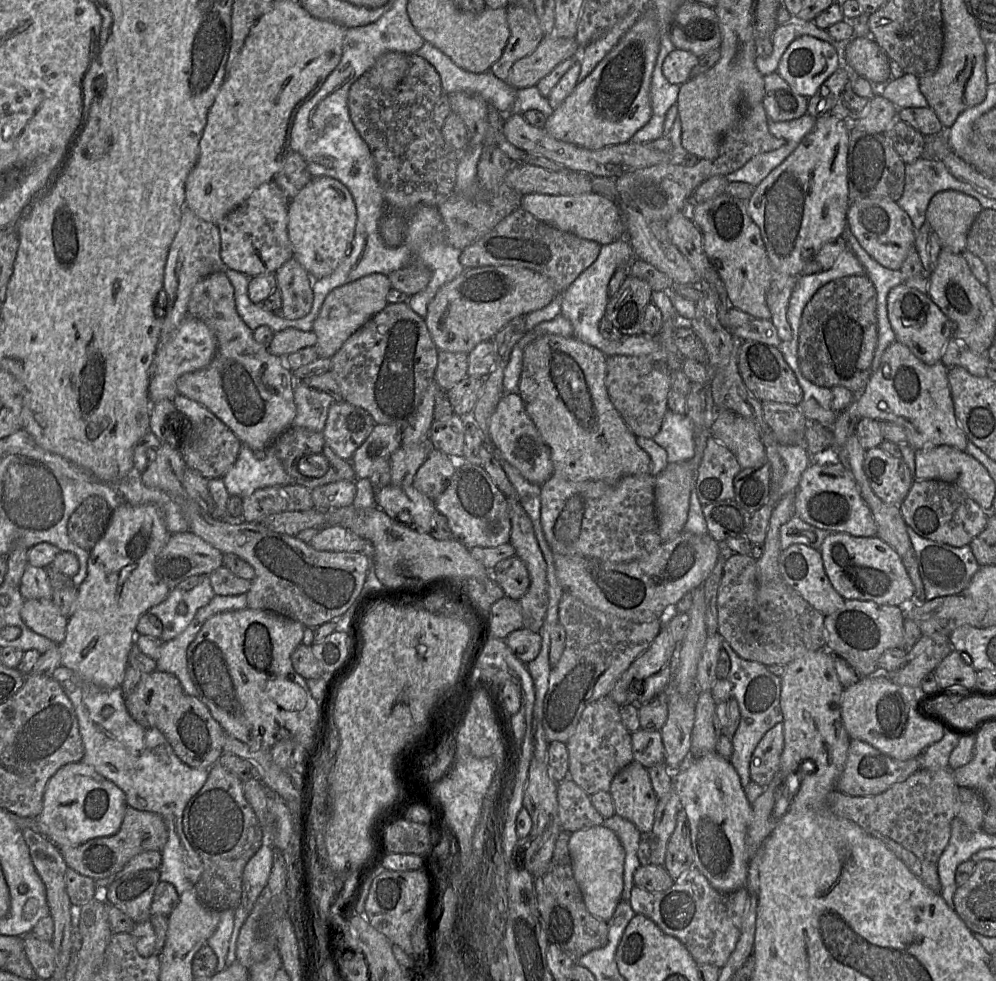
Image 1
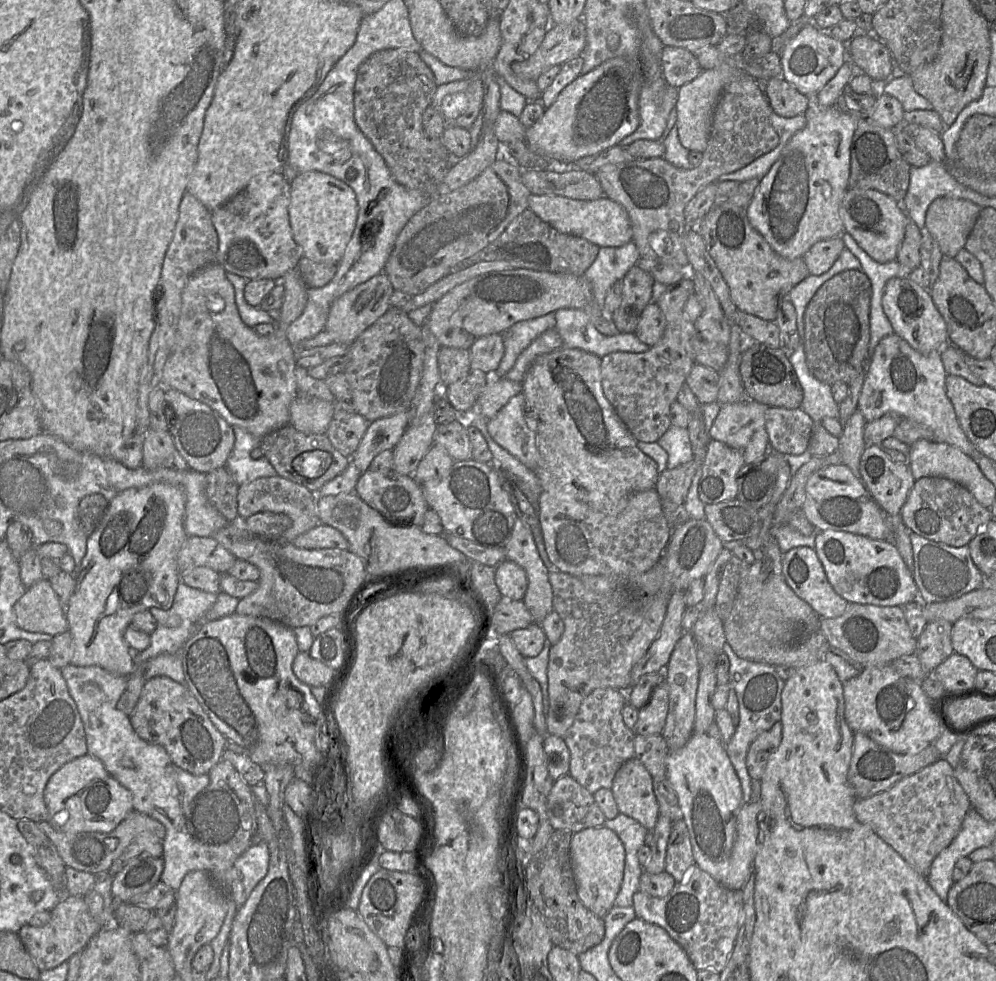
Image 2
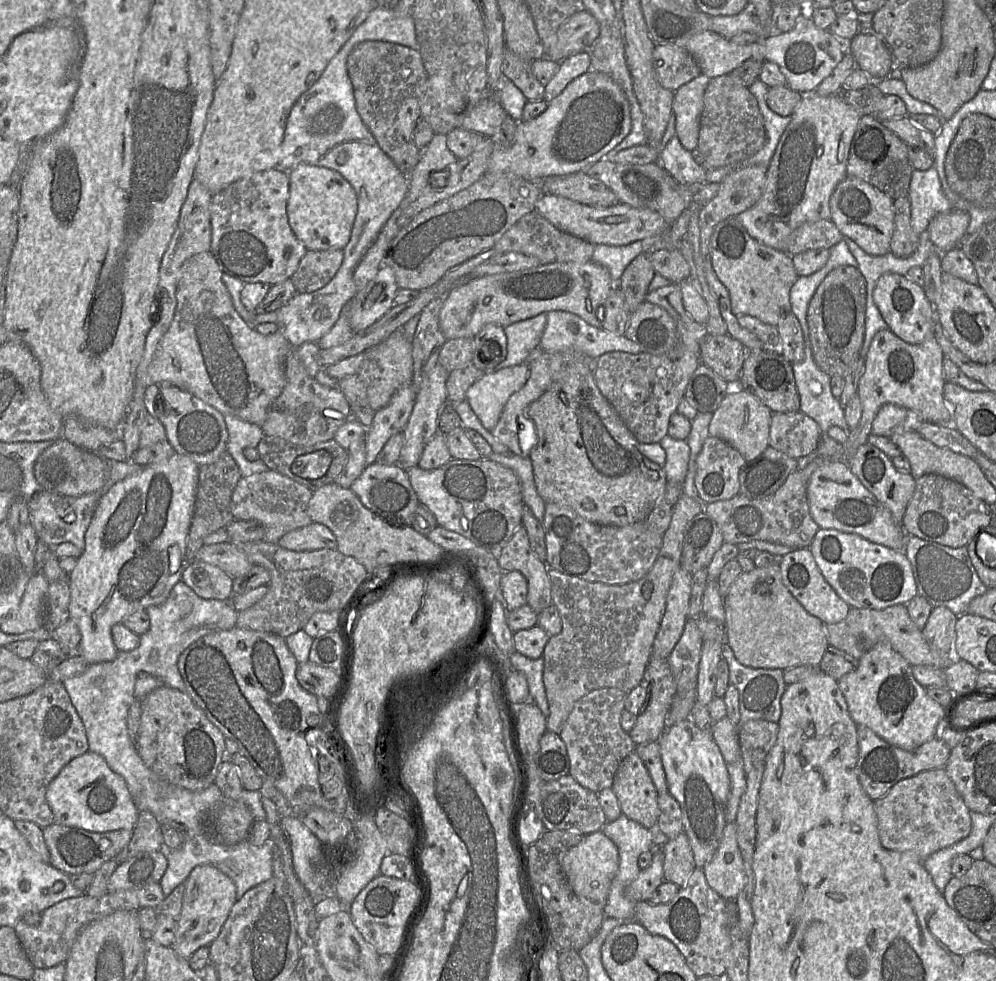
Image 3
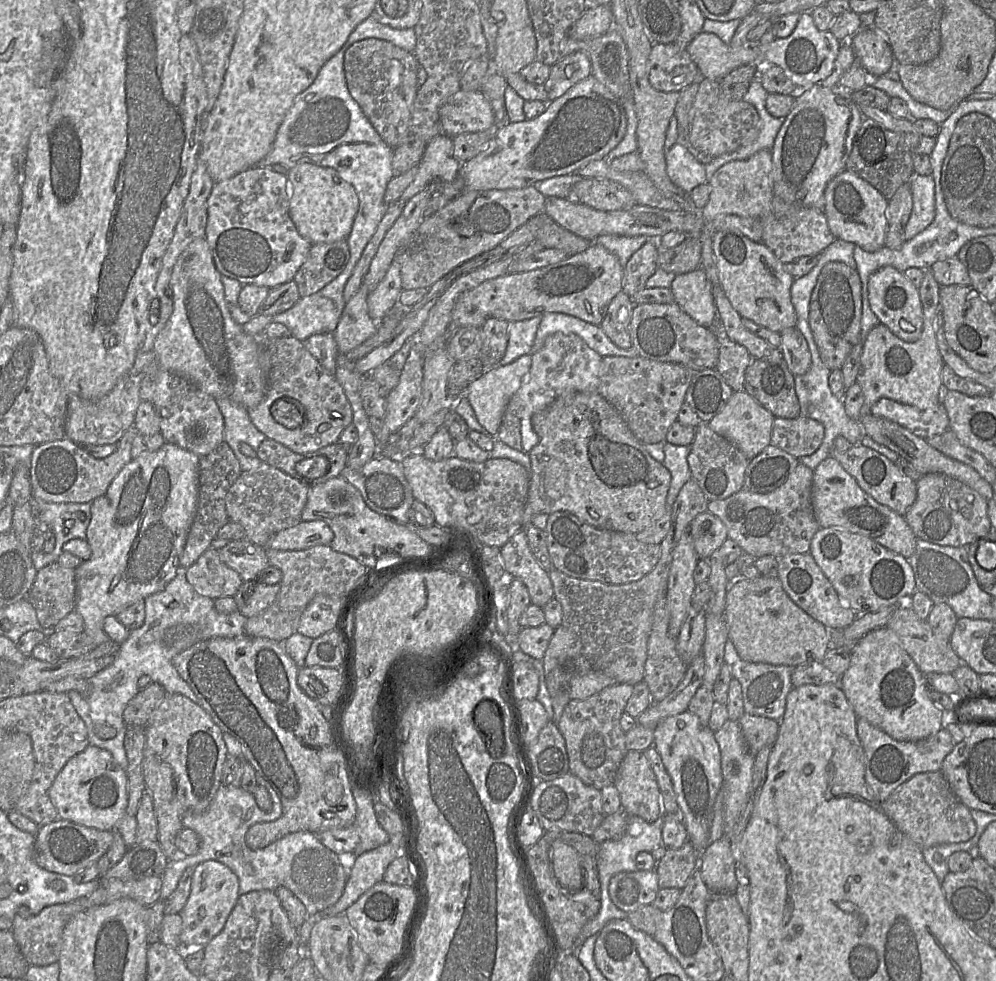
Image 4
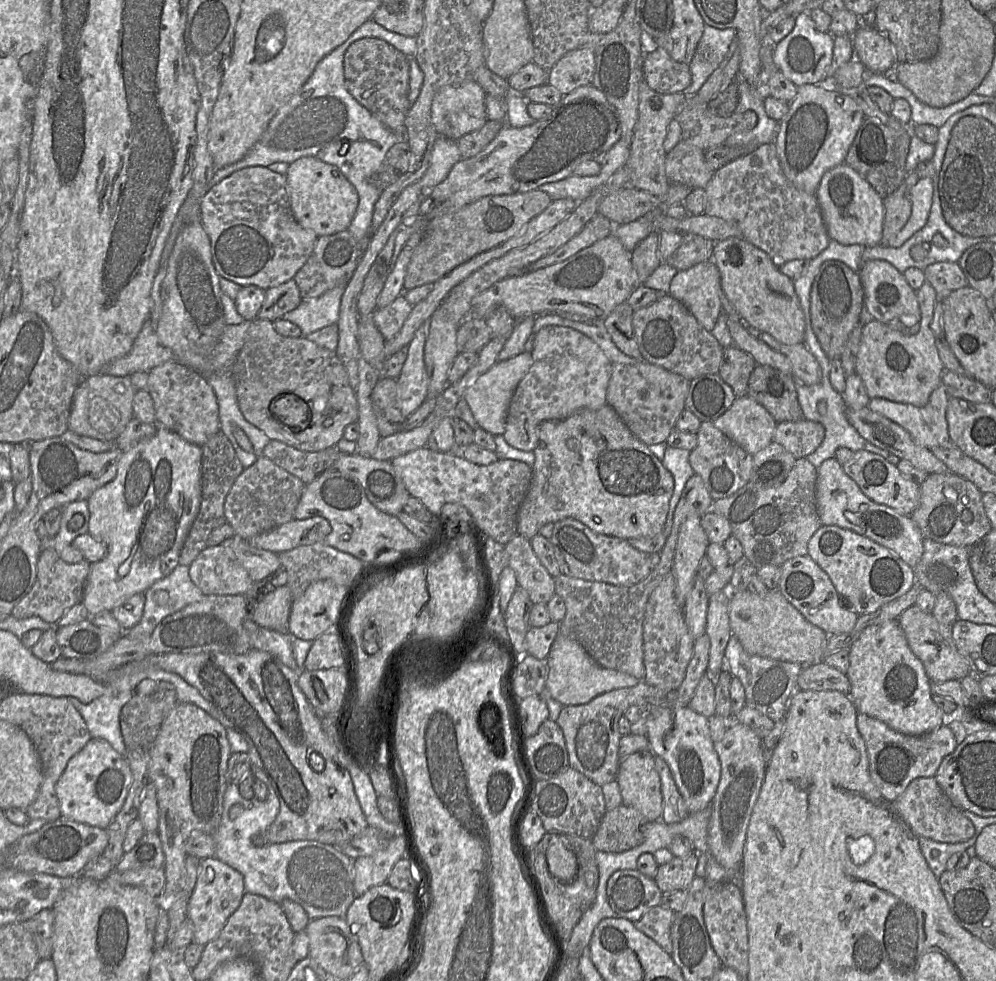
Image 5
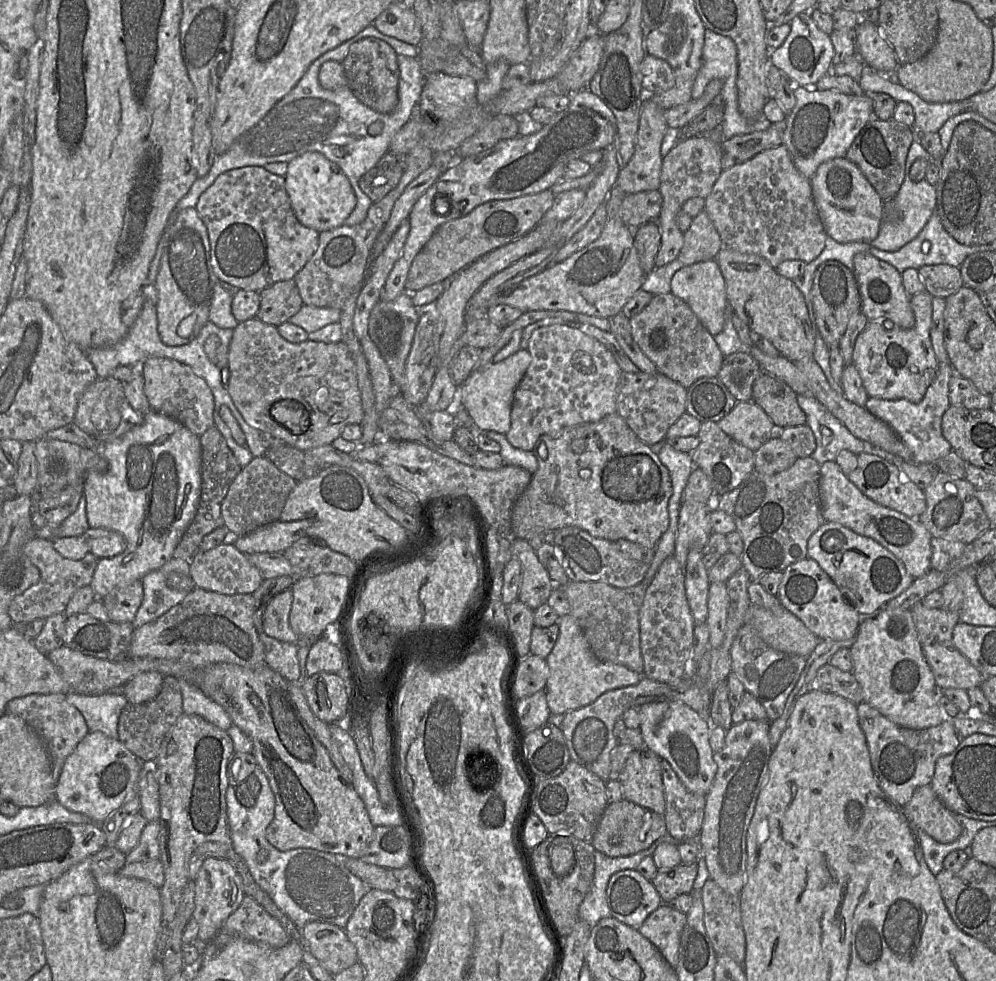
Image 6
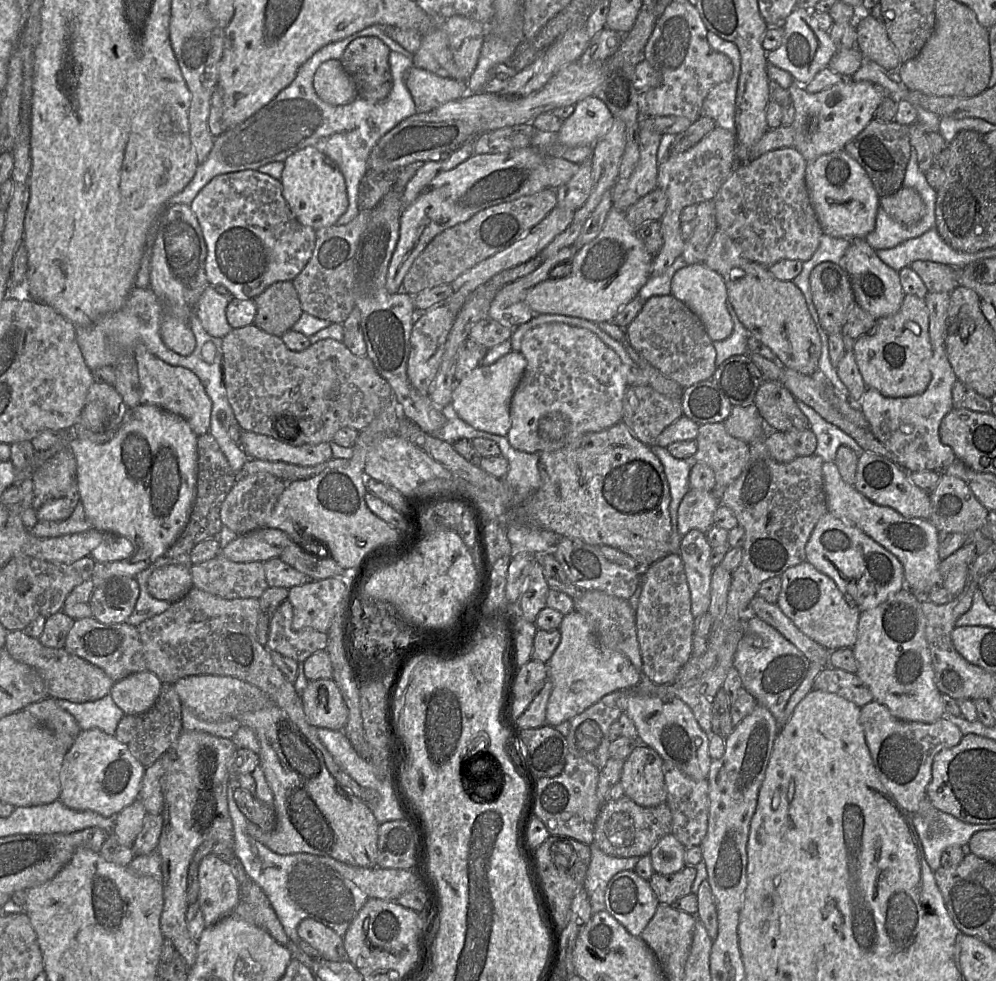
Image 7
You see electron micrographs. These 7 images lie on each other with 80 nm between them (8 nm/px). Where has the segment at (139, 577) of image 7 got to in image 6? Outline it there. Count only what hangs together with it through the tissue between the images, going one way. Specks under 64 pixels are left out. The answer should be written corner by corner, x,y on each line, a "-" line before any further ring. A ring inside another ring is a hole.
171,559
141,579
143,599
134,620
130,623
134,630
162,616
189,594
172,590
166,584
169,573
189,575
189,567
190,561

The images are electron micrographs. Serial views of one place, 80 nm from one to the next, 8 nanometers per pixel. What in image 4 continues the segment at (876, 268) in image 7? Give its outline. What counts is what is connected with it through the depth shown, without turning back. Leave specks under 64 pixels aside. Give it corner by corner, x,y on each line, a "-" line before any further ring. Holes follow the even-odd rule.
886,266
874,272
868,281
868,298
879,322
905,342
916,342
923,330
923,307
919,288
897,269

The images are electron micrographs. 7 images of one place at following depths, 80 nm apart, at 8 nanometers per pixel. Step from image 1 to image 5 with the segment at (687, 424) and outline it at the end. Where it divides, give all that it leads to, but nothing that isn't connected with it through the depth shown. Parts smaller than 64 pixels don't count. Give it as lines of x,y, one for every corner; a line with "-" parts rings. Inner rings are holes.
668,445
661,461
674,478
674,490
669,502
666,523
662,531
666,537
671,533
674,512
680,500
682,491
687,481
695,474
689,462
690,452
691,451
686,449
674,448

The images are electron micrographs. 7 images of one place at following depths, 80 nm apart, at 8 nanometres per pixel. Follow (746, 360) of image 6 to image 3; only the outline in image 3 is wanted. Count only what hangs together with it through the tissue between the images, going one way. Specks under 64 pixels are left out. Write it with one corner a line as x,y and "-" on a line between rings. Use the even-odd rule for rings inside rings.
706,335
700,344
700,362
728,383
740,382
747,353
746,347
729,335

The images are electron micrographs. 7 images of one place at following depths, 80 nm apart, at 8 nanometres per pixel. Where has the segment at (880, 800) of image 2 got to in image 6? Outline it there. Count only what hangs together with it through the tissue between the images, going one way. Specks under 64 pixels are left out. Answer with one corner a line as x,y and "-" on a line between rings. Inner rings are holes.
930,784
917,788
910,801
903,807
906,816
917,830
925,831
940,843
951,843
957,840
963,831
954,813
949,810
934,792

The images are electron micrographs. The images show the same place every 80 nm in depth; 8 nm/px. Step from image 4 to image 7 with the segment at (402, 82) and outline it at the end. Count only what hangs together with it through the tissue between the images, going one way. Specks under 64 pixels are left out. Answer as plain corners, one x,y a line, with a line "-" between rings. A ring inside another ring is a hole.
375,36
357,38
345,49
341,62
355,83
358,98
376,103
389,95
393,85
390,52

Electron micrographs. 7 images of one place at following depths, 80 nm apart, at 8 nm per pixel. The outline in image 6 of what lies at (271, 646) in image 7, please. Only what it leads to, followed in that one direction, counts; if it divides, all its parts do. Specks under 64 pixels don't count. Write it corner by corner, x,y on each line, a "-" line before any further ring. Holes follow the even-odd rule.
292,589
279,593
268,603
263,616
263,631
281,642
312,645
317,639
300,639
290,627
289,616
292,607

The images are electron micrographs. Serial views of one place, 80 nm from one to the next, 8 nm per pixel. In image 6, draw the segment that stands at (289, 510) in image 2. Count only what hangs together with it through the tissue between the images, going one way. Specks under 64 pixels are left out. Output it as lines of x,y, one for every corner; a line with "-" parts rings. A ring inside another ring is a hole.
266,456
254,457
234,479
222,501
223,526
232,537
240,537
278,521
296,484
297,481
280,471

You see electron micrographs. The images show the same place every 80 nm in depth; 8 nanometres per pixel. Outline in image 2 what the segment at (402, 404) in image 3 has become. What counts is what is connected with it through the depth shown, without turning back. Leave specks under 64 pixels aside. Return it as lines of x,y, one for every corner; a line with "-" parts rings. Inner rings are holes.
410,410
372,421
351,457
361,473
367,471
373,459
382,451
394,449
410,422

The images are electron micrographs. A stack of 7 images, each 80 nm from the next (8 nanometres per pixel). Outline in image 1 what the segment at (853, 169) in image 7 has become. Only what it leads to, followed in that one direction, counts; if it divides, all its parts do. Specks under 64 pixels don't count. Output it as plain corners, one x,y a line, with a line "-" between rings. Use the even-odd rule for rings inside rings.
865,198
852,201
847,210
847,223
863,249
885,268
901,270
908,254
915,248
917,231
909,215
891,199

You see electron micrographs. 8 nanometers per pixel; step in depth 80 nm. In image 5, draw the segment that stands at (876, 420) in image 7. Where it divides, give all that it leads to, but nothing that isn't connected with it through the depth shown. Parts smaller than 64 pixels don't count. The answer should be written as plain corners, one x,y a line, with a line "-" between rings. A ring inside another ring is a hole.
940,384
923,407
873,398
868,408
900,425
920,446
931,449
950,443
946,420
949,398
945,387

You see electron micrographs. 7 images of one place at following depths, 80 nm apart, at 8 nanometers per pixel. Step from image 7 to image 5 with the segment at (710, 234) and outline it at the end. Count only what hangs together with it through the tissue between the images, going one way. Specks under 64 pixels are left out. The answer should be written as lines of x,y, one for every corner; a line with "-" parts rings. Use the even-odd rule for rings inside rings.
684,235
681,246
664,262
677,271
687,270
699,263
713,259
715,242
699,235

